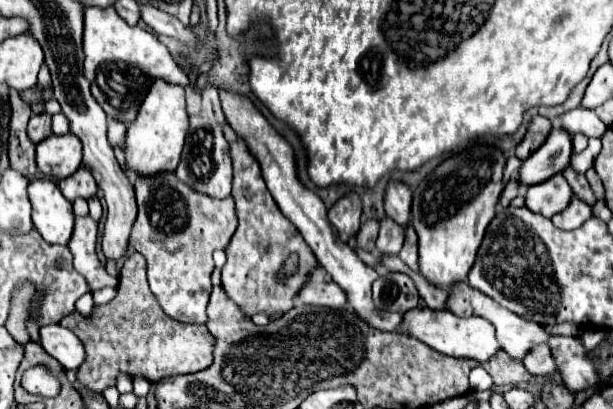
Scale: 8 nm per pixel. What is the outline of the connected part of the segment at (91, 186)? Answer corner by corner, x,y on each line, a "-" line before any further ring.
78,169
78,173
74,173
74,175
70,175
70,179
64,179
62,183
58,183
60,185
60,191
62,191
62,195
70,201
70,203
74,203
78,197
82,197
82,199
92,199
92,197
96,197
96,191
98,191
98,185
96,185
96,181
94,181
94,177
92,177
92,173
88,171
88,169

